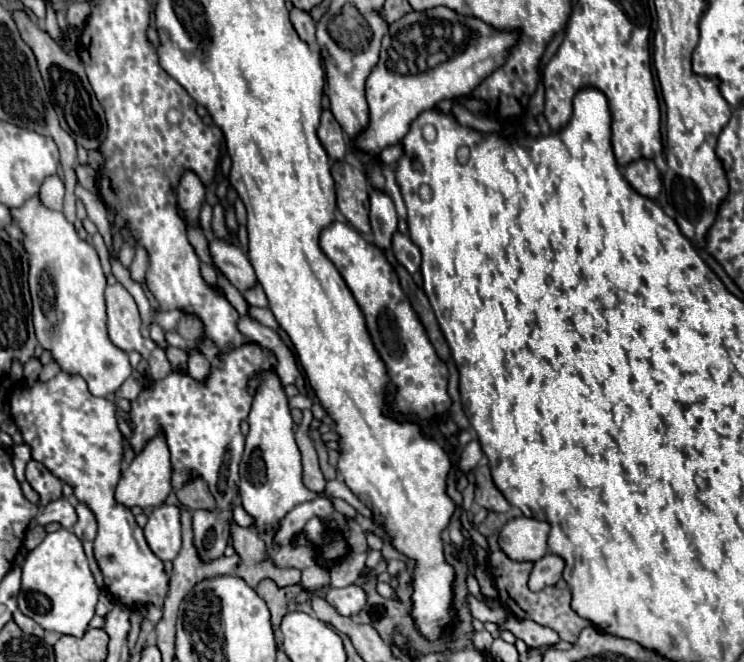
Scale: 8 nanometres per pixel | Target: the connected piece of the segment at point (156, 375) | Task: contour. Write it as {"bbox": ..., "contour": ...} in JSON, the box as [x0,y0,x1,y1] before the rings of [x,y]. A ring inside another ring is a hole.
{"bbox":[149,348,173,380],"contour":[[[155,348],[153,352],[151,352],[151,356],[149,356],[149,374],[151,374],[151,378],[153,380],[163,380],[165,376],[169,376],[171,372],[173,372],[173,364],[167,360],[167,356],[165,356],[165,350],[161,350],[161,348]]]}

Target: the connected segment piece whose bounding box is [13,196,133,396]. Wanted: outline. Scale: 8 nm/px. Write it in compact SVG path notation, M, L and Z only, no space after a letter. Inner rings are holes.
M31 198L23 208L13 210L13 220L25 232L25 248L31 256L29 268L29 288L33 298L33 322L37 340L43 348L51 350L53 358L67 372L79 372L93 396L109 396L119 390L119 386L131 376L133 368L123 350L119 350L105 326L105 274L99 256L91 244L81 240L71 222L63 212L43 208L39 198ZM55 268L55 304L45 310L39 298L39 280L43 272Z

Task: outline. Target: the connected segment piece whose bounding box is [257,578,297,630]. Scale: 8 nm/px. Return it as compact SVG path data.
M261 580L257 586L257 594L267 602L271 616L273 616L273 628L279 628L279 620L285 616L287 612L287 602L293 600L297 596L297 588L293 586L285 586L279 588L273 580Z

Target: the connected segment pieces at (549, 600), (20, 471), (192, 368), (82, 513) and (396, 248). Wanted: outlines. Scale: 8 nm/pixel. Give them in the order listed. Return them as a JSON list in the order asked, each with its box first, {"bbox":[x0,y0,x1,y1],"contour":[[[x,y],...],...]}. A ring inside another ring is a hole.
[{"bbox":[487,532,591,642],"contour":[[[497,532],[487,538],[487,544],[489,544],[489,568],[491,568],[491,574],[493,574],[495,584],[497,584],[501,606],[507,608],[519,620],[533,620],[533,622],[537,622],[545,628],[555,630],[561,640],[575,642],[579,632],[585,626],[589,626],[591,622],[573,612],[573,608],[571,608],[571,590],[569,588],[547,586],[539,592],[531,592],[527,588],[527,580],[529,580],[529,574],[533,570],[533,562],[515,562],[515,560],[507,558],[505,552],[499,548],[499,534]]]},{"bbox":[12,443,31,481],"contour":[[[22,443],[13,448],[12,460],[17,480],[21,479],[21,481],[24,481],[26,465],[31,458],[31,448],[27,444]]]},{"bbox":[187,352,211,382],"contour":[[[189,352],[189,370],[187,370],[187,374],[193,380],[205,382],[209,378],[209,370],[211,370],[211,364],[201,352]]]},{"bbox":[73,504,97,542],"contour":[[[77,504],[75,510],[77,510],[77,514],[79,514],[79,520],[77,520],[77,524],[73,526],[73,532],[78,537],[80,536],[81,539],[93,542],[97,534],[97,520],[95,520],[93,512],[91,512],[85,504]],[[79,532],[83,532],[83,534],[81,533],[79,535]]]},{"bbox":[393,232,421,274],"contour":[[[395,232],[395,236],[393,236],[393,254],[395,254],[395,258],[411,272],[411,274],[415,274],[417,270],[419,270],[419,266],[421,266],[421,252],[419,252],[419,248],[407,238],[407,236],[403,236],[401,232]]]}]

